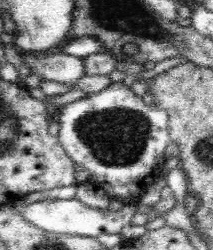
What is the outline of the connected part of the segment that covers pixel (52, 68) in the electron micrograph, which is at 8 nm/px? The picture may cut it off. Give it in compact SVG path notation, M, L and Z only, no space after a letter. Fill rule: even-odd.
M19 52L19 56L21 63L29 69L29 74L39 75L41 80L69 85L75 84L83 76L81 58L59 52L39 56L29 52Z

